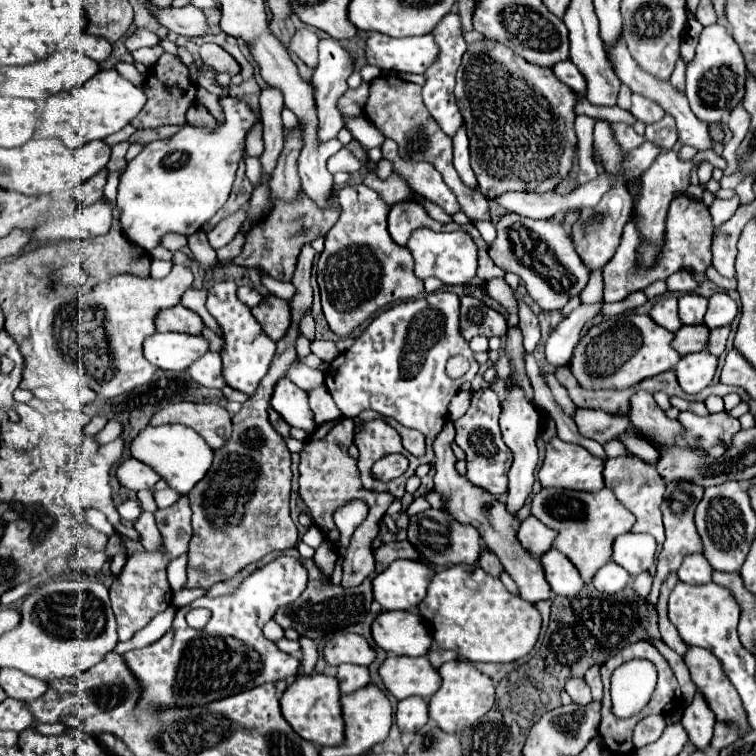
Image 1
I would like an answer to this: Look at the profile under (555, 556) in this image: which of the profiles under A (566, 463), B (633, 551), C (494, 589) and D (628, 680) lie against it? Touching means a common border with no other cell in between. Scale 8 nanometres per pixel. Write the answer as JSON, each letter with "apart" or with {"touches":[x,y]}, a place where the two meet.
{"A":"apart","B":"apart","C":"apart","D":"apart"}

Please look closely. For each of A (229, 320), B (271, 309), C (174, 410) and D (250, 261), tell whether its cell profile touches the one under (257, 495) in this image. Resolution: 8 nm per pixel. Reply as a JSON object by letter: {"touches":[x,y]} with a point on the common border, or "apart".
{"A":{"touches":[267,371]},"B":{"touches":[290,323]},"C":{"touches":[229,437]},"D":{"touches":[297,260]}}

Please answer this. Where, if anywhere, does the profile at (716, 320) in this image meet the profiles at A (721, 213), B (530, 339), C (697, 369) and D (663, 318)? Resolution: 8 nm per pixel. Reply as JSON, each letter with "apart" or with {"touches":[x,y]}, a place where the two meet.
{"A":"apart","B":"apart","C":"apart","D":"apart"}

